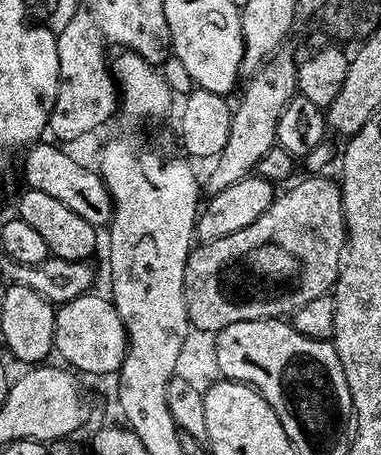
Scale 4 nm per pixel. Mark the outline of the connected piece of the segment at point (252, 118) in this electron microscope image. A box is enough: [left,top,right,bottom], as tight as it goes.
[206,57,297,196]

